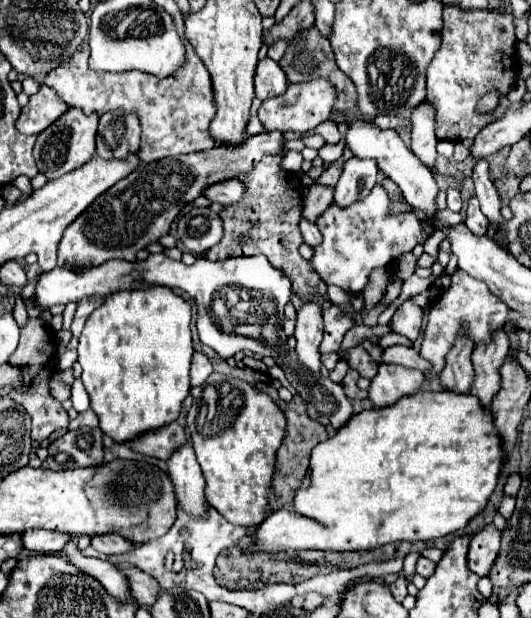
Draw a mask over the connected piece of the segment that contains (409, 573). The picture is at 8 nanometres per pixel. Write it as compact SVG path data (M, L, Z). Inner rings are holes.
M411 552L404 559L402 572L404 578L408 583L412 582L412 578L415 574L415 565L419 557L420 554L416 552Z

